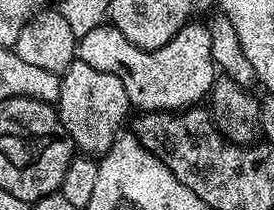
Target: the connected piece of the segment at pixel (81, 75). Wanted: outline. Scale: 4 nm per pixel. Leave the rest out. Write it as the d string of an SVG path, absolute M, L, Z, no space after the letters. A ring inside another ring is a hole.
M75 60L60 75L60 96L56 109L68 136L83 155L101 156L110 150L114 139L118 137L126 122L126 113L132 107L124 84L112 72L100 72L92 64Z

